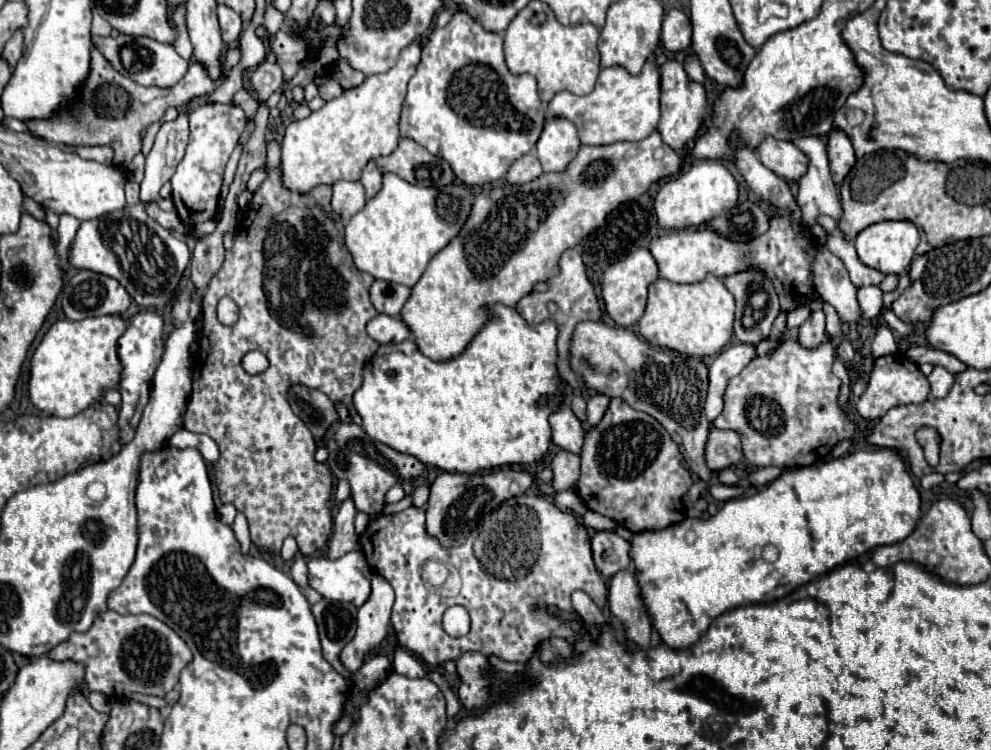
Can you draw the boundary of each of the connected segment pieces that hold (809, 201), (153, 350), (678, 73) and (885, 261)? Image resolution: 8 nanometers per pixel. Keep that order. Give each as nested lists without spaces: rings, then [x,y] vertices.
[[[804,136],[804,140],[796,140],[794,144],[796,144],[796,146],[808,156],[808,160],[810,160],[808,172],[798,180],[800,190],[798,190],[798,196],[796,196],[796,204],[798,204],[800,212],[802,212],[804,222],[806,222],[808,226],[814,226],[814,220],[818,220],[818,216],[830,216],[830,218],[834,218],[836,222],[840,222],[840,218],[842,218],[842,202],[840,202],[838,188],[834,186],[832,176],[830,176],[824,140],[818,138],[818,136]]]
[[[142,310],[134,318],[130,318],[130,326],[118,342],[118,354],[120,354],[122,366],[124,366],[124,374],[122,374],[122,382],[120,382],[122,410],[118,416],[118,426],[122,428],[122,432],[120,432],[122,444],[132,440],[134,430],[142,418],[142,410],[148,402],[148,390],[152,384],[152,376],[164,354],[164,342],[160,336],[162,336],[162,316],[154,310]]]
[[[666,60],[660,66],[660,122],[658,122],[658,132],[662,140],[674,148],[680,150],[686,146],[690,140],[696,138],[702,120],[706,114],[706,92],[704,86],[690,80],[682,62],[676,60]]]
[[[886,220],[886,222],[876,222],[876,224],[870,224],[868,228],[864,228],[856,236],[854,244],[856,244],[860,260],[864,264],[868,264],[870,268],[876,268],[884,274],[902,274],[904,270],[908,270],[914,250],[920,244],[920,232],[908,220]]]

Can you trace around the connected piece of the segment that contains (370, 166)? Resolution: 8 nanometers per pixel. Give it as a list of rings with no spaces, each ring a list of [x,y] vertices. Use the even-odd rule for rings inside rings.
[[[370,160],[362,172],[362,178],[360,178],[364,190],[366,190],[366,200],[372,200],[380,188],[382,188],[382,172],[376,168],[374,160]]]

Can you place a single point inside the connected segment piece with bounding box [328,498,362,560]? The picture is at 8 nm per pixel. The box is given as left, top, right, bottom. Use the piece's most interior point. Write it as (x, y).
(344, 539)

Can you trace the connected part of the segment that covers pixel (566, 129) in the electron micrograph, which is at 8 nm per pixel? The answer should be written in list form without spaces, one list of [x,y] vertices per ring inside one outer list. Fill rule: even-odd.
[[[554,118],[544,124],[542,136],[536,144],[536,156],[544,172],[564,172],[564,168],[578,154],[580,140],[574,124],[564,118]]]

